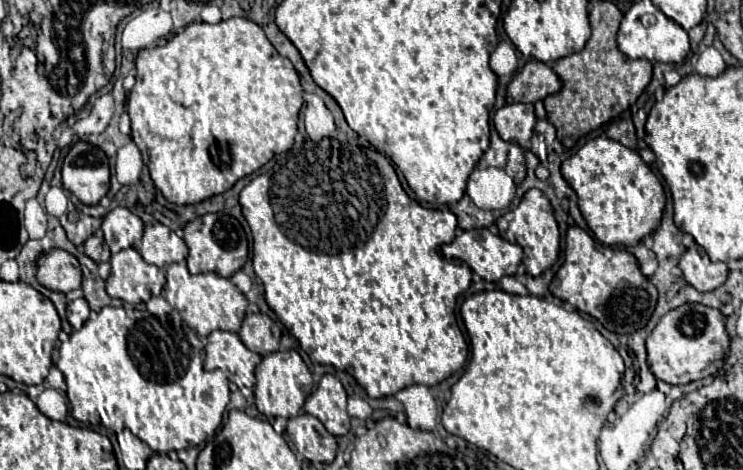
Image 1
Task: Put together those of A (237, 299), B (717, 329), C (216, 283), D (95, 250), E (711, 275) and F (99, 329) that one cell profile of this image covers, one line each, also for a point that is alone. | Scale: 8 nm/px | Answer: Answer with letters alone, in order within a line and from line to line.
A C
B
D
E
F

